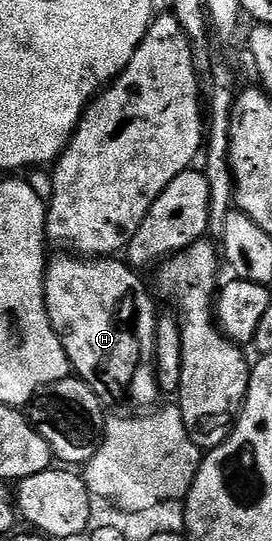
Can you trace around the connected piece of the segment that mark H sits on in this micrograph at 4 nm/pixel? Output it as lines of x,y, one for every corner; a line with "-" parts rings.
83,255
63,256
67,257
52,256
48,260
43,290
53,331
57,331
61,347
65,347
65,355
69,355
72,370
82,381
89,383
100,401
108,406
132,405
135,408
132,410
135,411
154,406
154,401
161,397
155,374
157,312
155,313
155,305
147,294
146,283
139,278
142,276
126,260
115,261
119,259
111,255
94,259

